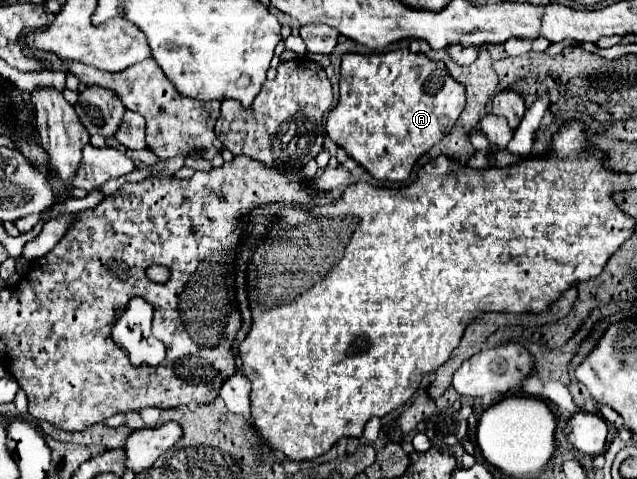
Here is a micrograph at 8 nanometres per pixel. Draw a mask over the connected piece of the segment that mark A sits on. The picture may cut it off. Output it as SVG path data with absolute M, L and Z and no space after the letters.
M395 49L387 53L347 53L341 57L341 97L337 107L329 113L325 129L327 135L347 151L351 159L363 165L379 181L407 181L413 165L425 155L437 141L441 141L457 123L465 95L463 87L455 83L443 65L443 61L431 61L423 53L411 53L409 49Z

